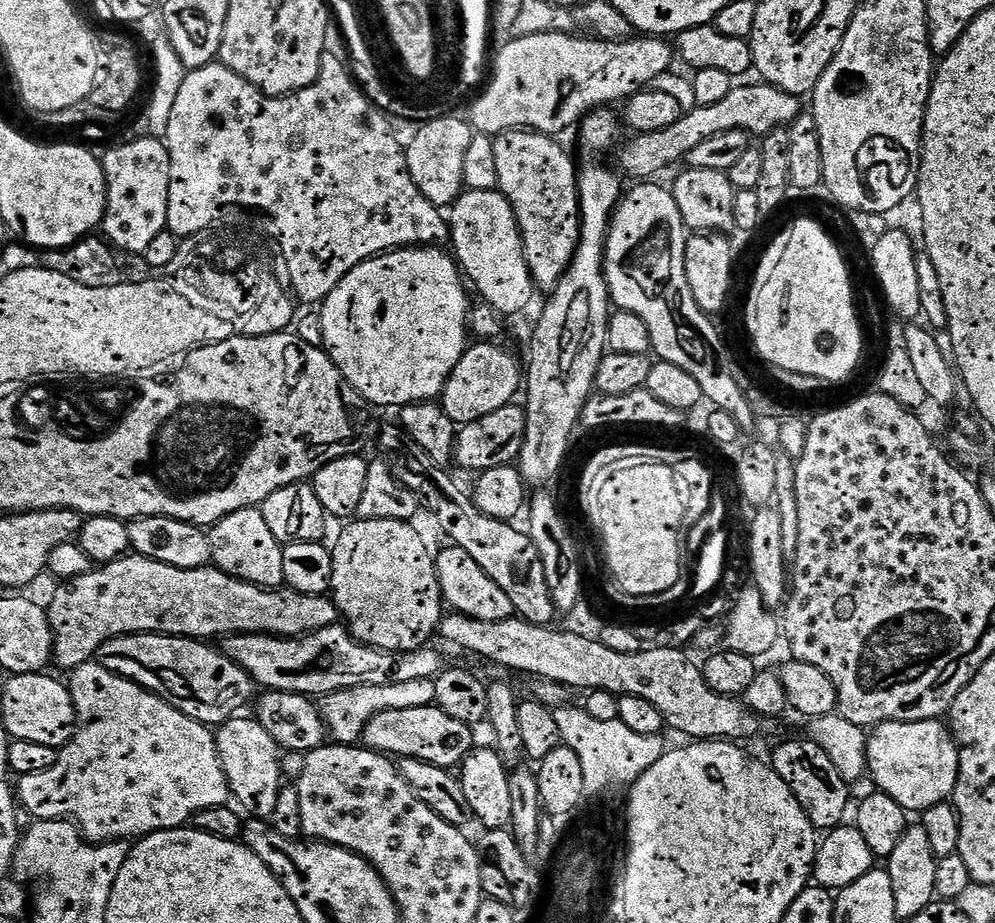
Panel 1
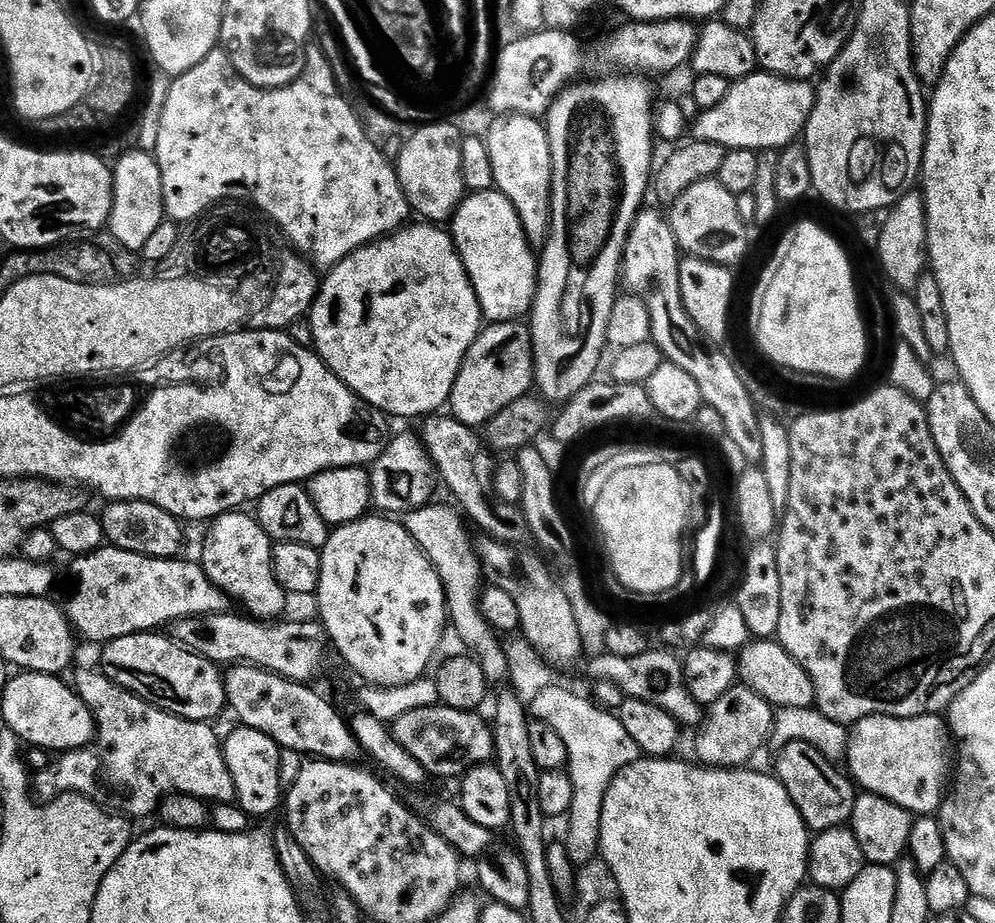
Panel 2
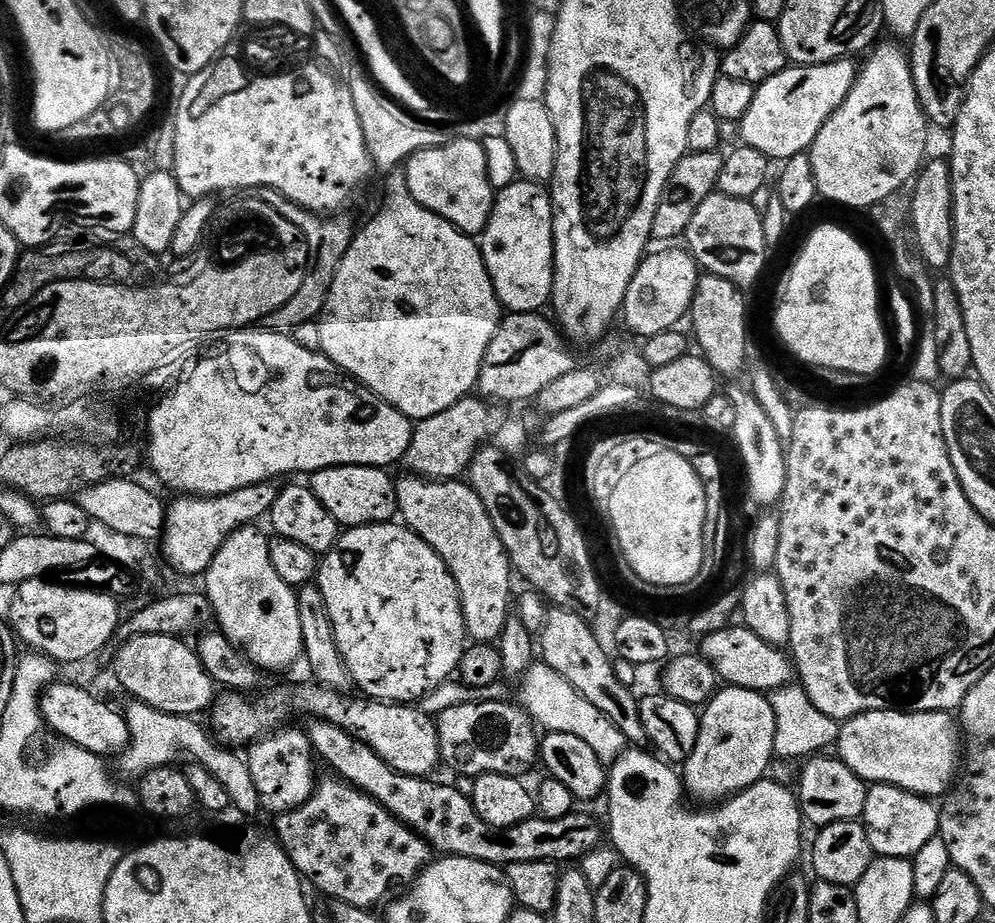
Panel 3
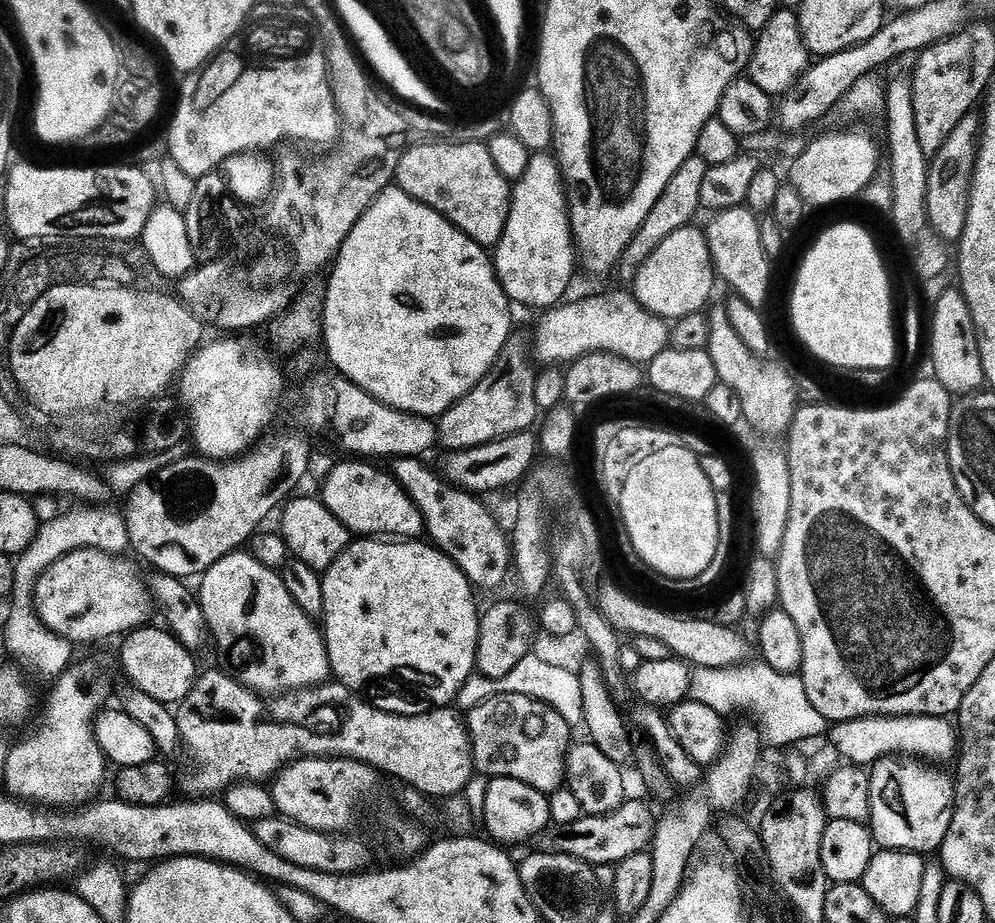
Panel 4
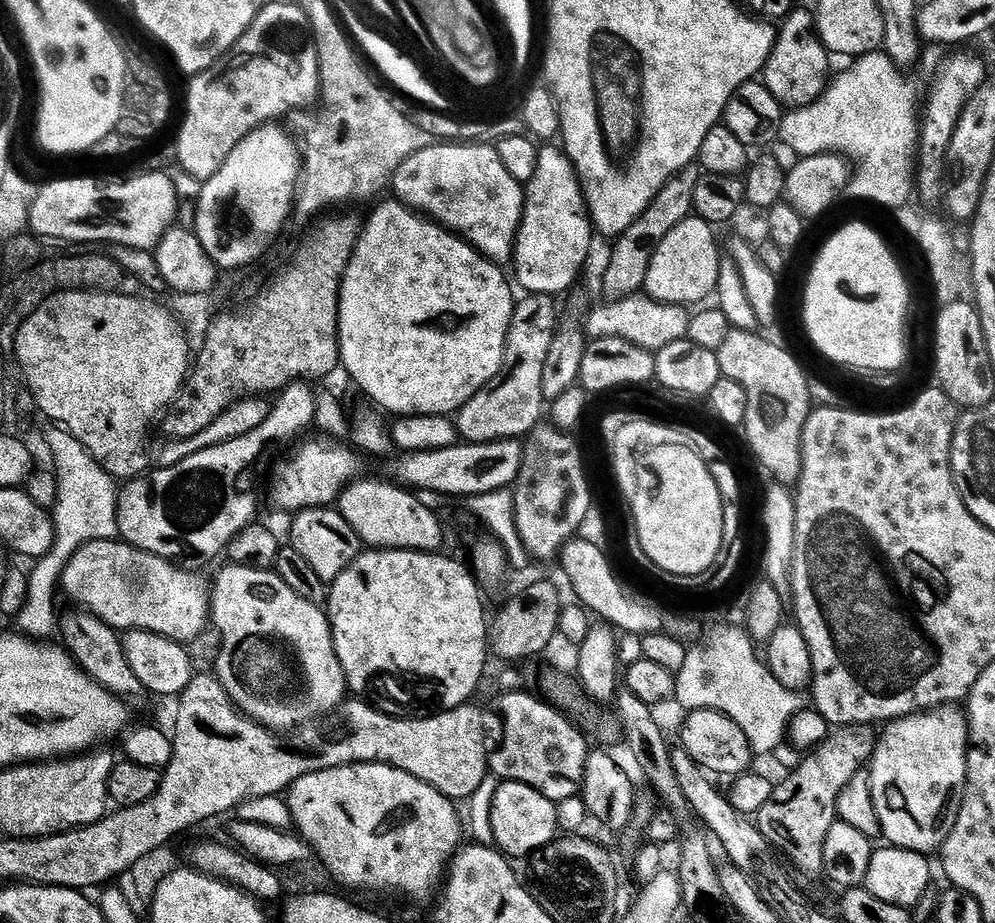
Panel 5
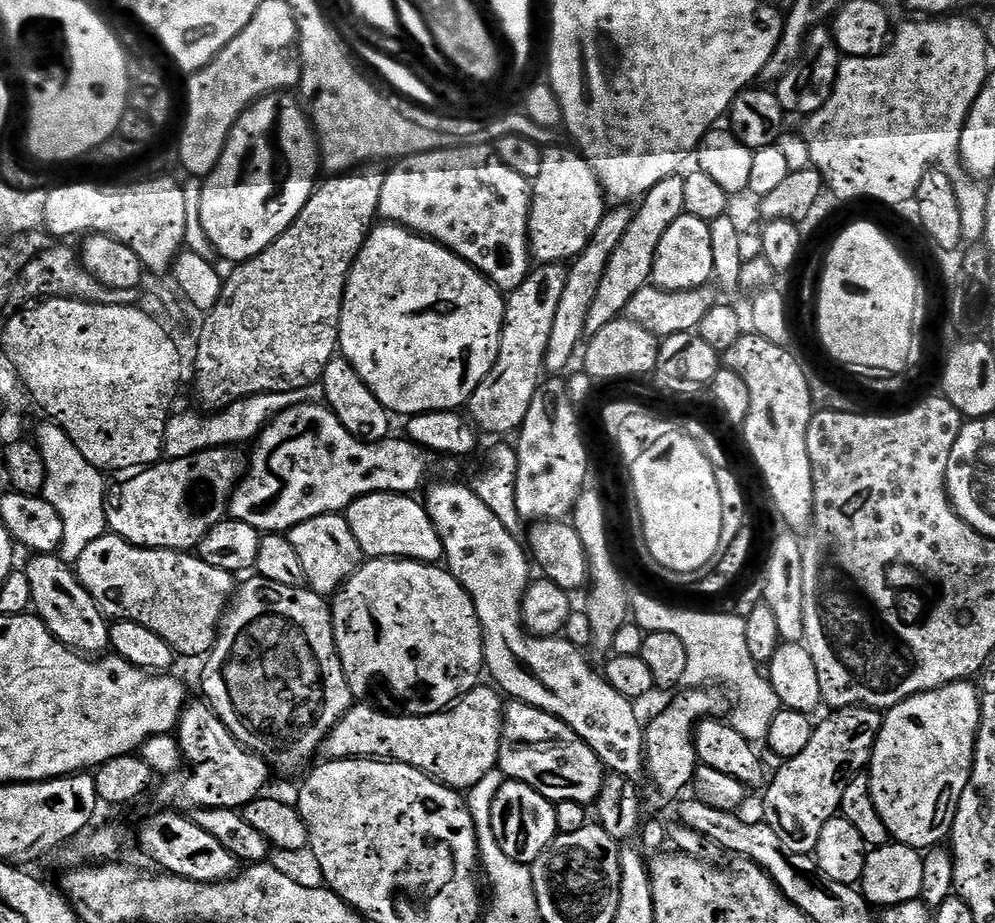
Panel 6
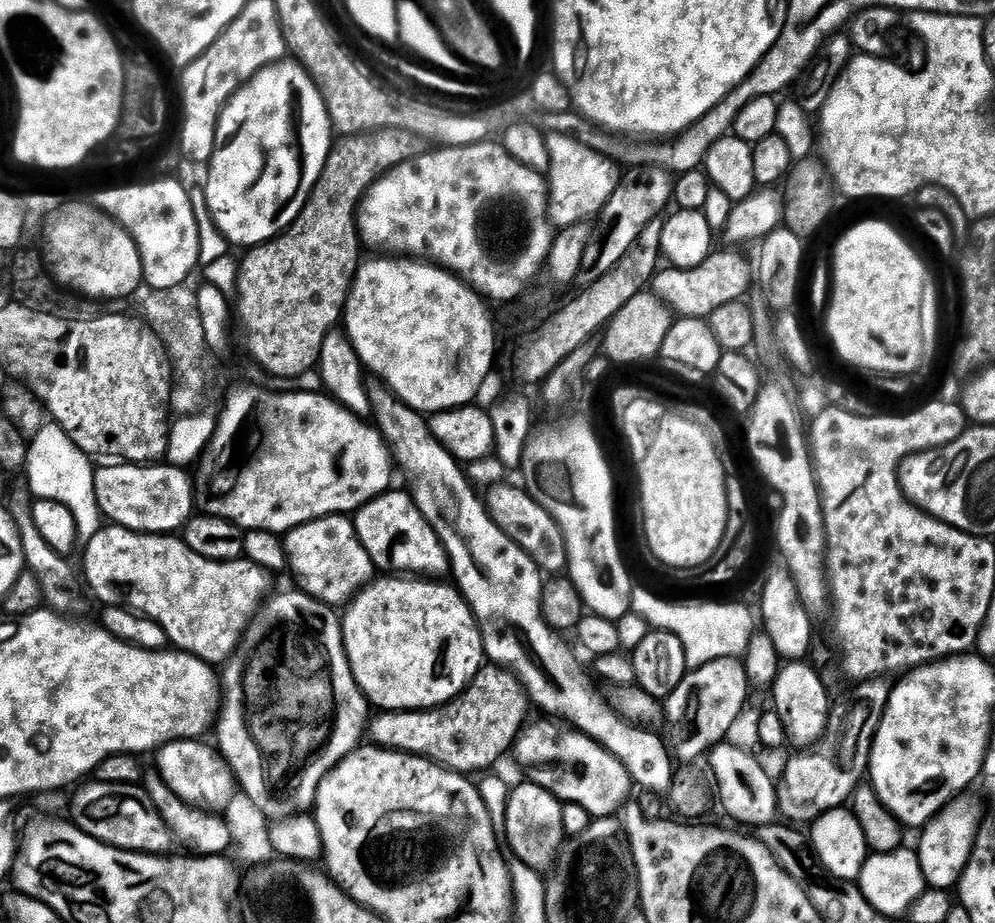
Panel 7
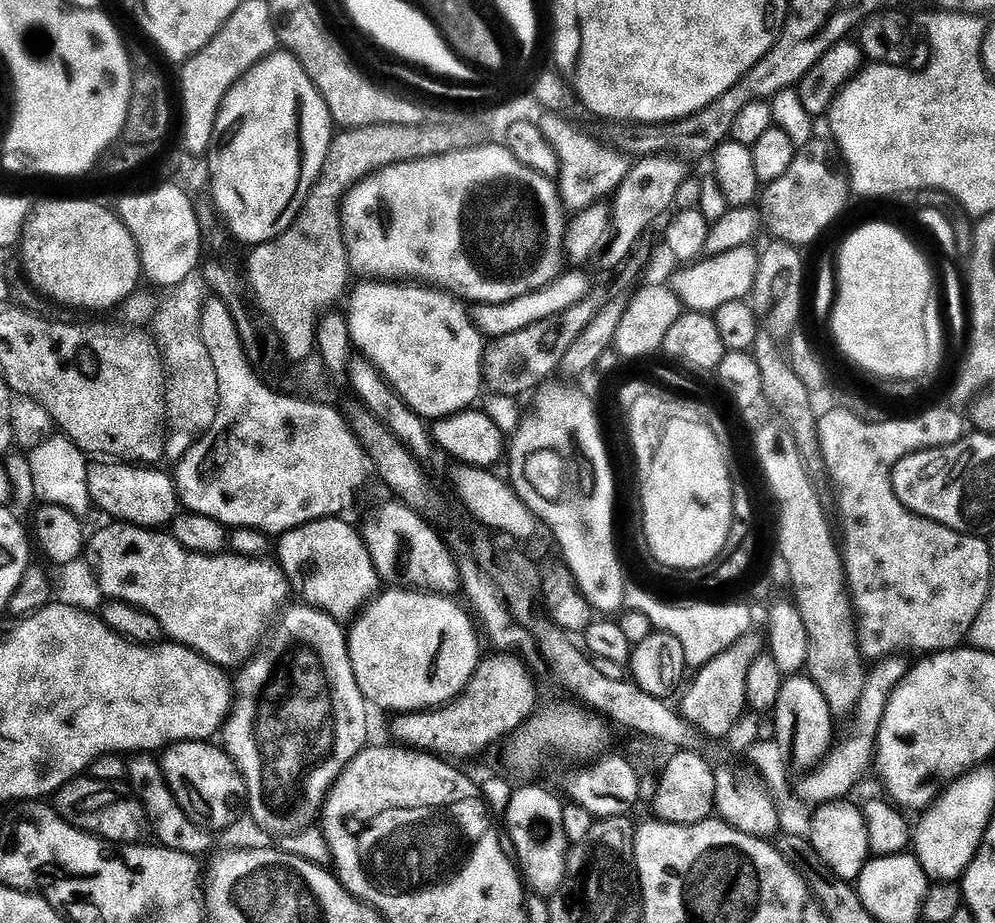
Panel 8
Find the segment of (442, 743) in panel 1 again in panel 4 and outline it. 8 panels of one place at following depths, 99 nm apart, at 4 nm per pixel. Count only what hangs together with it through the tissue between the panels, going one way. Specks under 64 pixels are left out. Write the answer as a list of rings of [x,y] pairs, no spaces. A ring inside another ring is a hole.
[[[522,694],[495,696],[466,713],[468,738],[472,743],[472,763],[479,775],[495,778],[514,778],[534,786],[534,790],[551,794],[565,783],[565,759],[568,757],[573,729],[548,704],[526,698]]]

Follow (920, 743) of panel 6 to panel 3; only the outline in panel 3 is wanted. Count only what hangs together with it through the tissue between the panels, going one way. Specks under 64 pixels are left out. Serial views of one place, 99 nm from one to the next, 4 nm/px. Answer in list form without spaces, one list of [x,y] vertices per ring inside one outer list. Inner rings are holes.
[[[874,784],[869,787],[862,820],[867,827],[873,853],[879,857],[911,858],[940,831],[940,810],[931,799],[916,796],[889,784]]]

